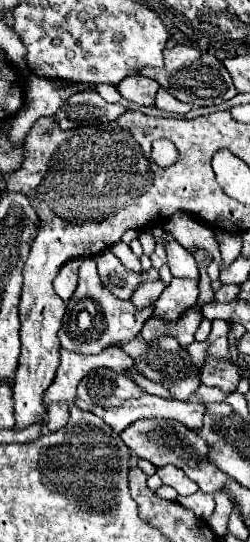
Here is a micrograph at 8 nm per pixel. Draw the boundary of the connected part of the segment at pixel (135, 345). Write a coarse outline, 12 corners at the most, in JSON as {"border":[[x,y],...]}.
{"border":[[141,334],[121,350],[131,370],[163,382],[173,400],[187,400],[201,384],[187,350],[167,334],[159,348]]}

